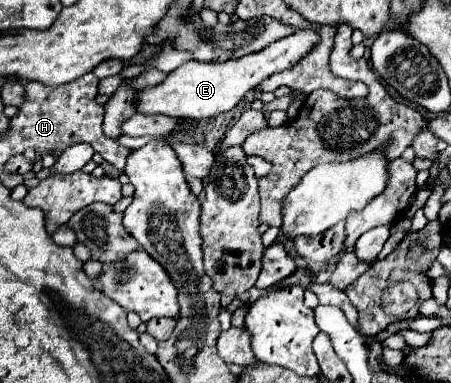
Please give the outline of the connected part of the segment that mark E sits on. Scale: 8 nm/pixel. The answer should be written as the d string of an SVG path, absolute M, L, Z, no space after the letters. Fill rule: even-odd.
M312 28L296 30L292 36L286 36L270 46L246 54L242 58L234 58L228 62L198 62L190 60L180 68L172 70L168 78L158 86L148 86L138 94L138 112L146 114L164 114L176 118L212 118L220 112L232 110L248 90L254 90L268 76L288 70L296 66L316 44L320 42L320 34Z

